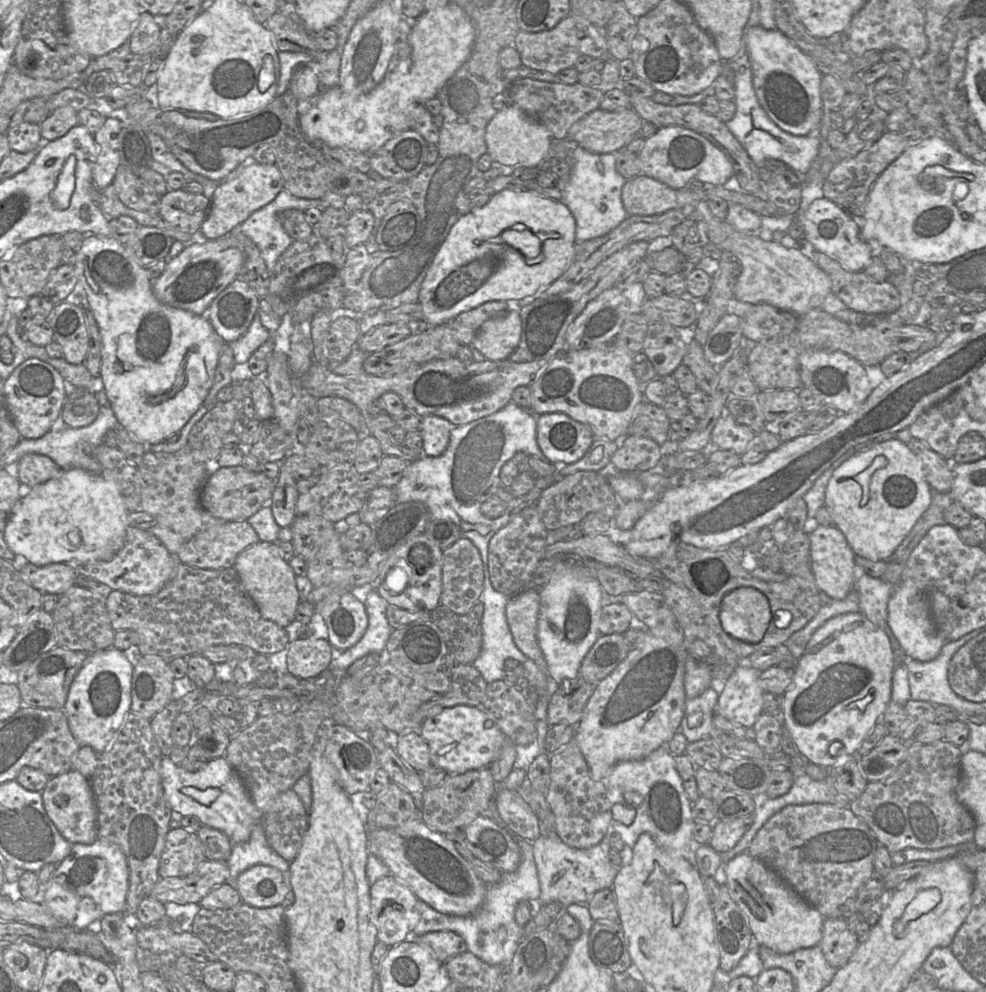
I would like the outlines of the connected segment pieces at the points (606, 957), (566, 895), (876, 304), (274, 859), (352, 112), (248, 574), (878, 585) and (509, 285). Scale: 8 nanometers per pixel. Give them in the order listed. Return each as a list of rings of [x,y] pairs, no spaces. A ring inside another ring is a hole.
[[[594,921],[589,933],[589,954],[596,965],[611,974],[629,973],[634,970],[619,921]]]
[[[555,826],[555,834],[541,834],[534,840],[532,842],[533,857],[541,889],[537,906],[542,906],[550,902],[559,902],[565,907],[572,903],[585,903],[587,905],[588,901],[597,891],[612,888],[614,879],[618,873],[618,868],[614,867],[609,860],[609,852],[612,849],[609,836],[610,833],[599,844],[587,849],[570,848],[557,836]]]
[[[813,251],[811,260],[829,276],[833,295],[848,309],[866,314],[893,313],[899,309],[900,294],[888,279],[885,282],[875,282],[863,270],[847,271],[837,261],[819,251]]]
[[[258,821],[252,830],[247,842],[232,843],[232,852],[227,861],[229,878],[227,884],[235,884],[239,875],[255,865],[271,866],[282,872],[288,890],[292,889],[290,883],[290,862],[277,854],[268,844],[263,821]]]
[[[452,2],[435,9],[424,11],[414,21],[411,32],[411,54],[408,58],[395,60],[383,80],[370,92],[351,95],[339,86],[321,91],[310,100],[310,107],[299,116],[302,133],[311,142],[320,142],[329,147],[343,147],[360,152],[368,152],[382,146],[394,135],[413,129],[414,120],[418,115],[418,106],[437,97],[444,83],[468,59],[475,39],[475,30],[470,18],[461,7]]]
[[[259,541],[246,548],[237,556],[233,568],[239,576],[244,591],[265,619],[283,628],[295,620],[296,609],[300,603],[295,584],[296,576],[274,543]]]
[[[868,574],[861,575],[855,581],[860,612],[885,632],[894,654],[897,651],[902,651],[899,642],[888,625],[888,601],[895,586],[885,582],[881,578],[873,578]]]
[[[504,189],[494,192],[490,200],[482,207],[472,208],[464,214],[451,227],[447,237],[443,241],[437,252],[427,274],[420,286],[417,302],[421,305],[423,321],[425,327],[435,327],[449,323],[459,314],[469,311],[489,301],[511,301],[520,300],[525,297],[533,296],[537,291],[544,291],[547,287],[558,279],[569,267],[575,245],[576,222],[568,207],[561,201],[543,197],[536,192],[530,191],[513,191]]]

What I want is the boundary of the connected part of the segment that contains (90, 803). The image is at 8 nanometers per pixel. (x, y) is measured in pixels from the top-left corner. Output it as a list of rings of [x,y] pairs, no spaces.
[[[70,770],[50,777],[41,794],[47,815],[68,842],[91,844],[98,839],[98,809],[89,778]]]

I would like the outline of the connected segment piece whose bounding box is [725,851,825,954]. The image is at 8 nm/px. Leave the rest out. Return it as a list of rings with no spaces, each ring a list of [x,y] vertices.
[[[746,851],[726,863],[725,874],[730,895],[746,915],[759,945],[780,954],[819,945],[825,917],[800,897],[776,871]]]

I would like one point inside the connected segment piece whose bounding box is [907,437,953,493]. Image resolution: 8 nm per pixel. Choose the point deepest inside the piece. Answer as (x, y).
(938, 471)

